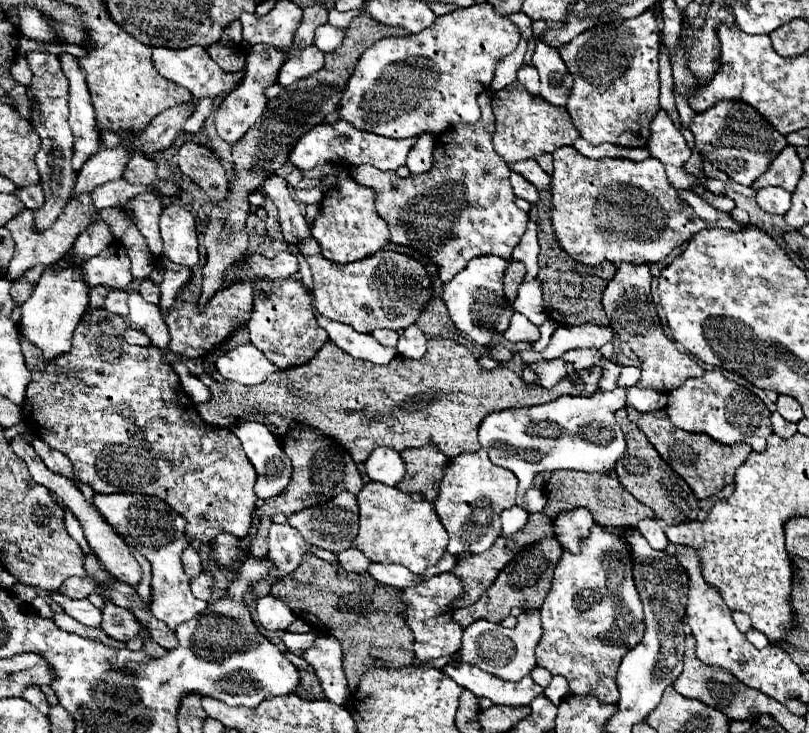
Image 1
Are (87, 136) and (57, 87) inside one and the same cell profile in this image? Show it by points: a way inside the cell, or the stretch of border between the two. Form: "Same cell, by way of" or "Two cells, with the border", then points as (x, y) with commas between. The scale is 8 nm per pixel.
Two cells, with the border (60, 57), (61, 68), (63, 69), (65, 76), (69, 79), (68, 123), (71, 127), (74, 136), (74, 150), (71, 162), (73, 170), (77, 173)

